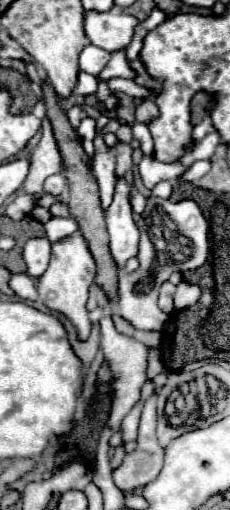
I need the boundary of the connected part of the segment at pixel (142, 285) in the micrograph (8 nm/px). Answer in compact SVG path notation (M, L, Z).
M156 195L148 197L148 205L142 211L142 215L138 217L138 229L140 229L140 251L138 251L138 259L140 259L140 269L134 273L124 273L118 279L118 315L122 319L126 319L132 327L136 329L144 329L144 331L162 331L164 323L168 321L168 315L160 311L158 307L158 289L160 283L166 281L170 277L170 273L178 271L192 271L198 269L200 265L206 263L208 251L210 251L210 243L208 243L208 223L200 211L200 207L196 205L196 201L192 199L184 199L184 201L170 201L170 199L160 199Z

